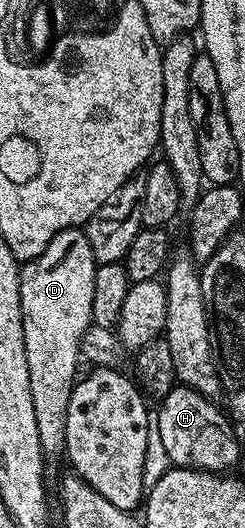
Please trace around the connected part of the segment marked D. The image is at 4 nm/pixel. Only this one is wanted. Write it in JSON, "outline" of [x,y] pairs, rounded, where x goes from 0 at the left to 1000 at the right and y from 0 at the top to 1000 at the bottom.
{"outline":[[[294,432],[257,436],[233,447],[216,447],[216,455],[200,455],[200,462],[184,470],[184,477],[167,477],[167,485],[151,485],[127,496],[106,498],[78,513],[78,551],[86,553],[86,598],[94,600],[94,627],[102,629],[102,674],[118,689],[118,742],[135,742],[135,788],[151,788],[151,818],[167,833],[167,848],[180,862],[196,869],[224,867],[261,858],[273,835],[265,833],[265,795],[282,780],[282,750],[290,739],[306,733],[314,722],[314,706],[306,699],[331,693],[331,672],[322,669],[322,644],[347,636],[347,629],[380,612],[371,608],[371,578],[380,576],[380,523],[388,521],[392,492],[380,485],[380,470],[363,470],[363,455],[351,441],[335,434]]]}

